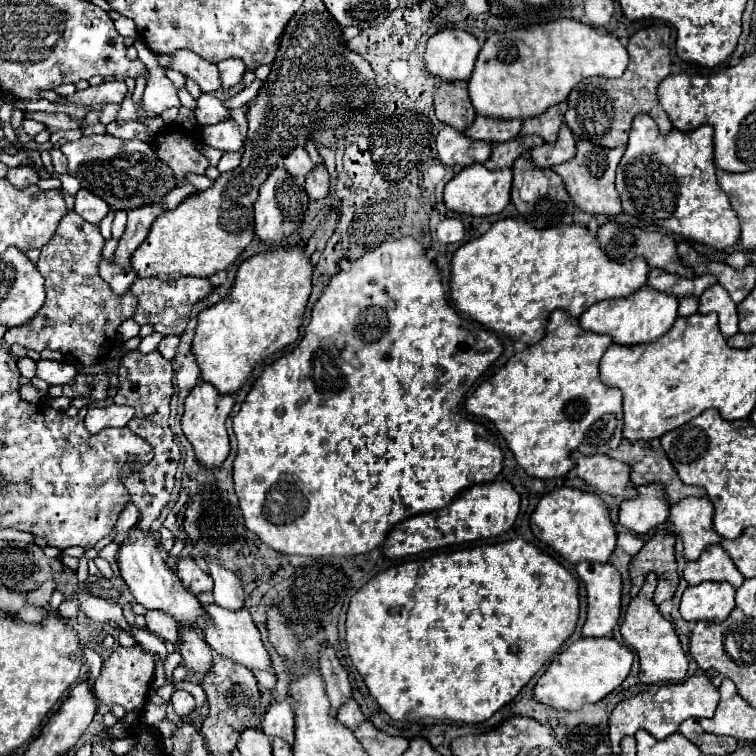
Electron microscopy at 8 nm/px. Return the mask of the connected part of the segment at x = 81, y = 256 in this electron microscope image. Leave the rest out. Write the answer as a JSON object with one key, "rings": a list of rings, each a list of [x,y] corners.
{"rings":[[[68,211],[56,229],[56,237],[42,247],[36,263],[44,277],[46,303],[40,313],[28,321],[28,325],[8,329],[4,341],[8,345],[18,343],[38,353],[44,349],[60,351],[62,355],[74,357],[84,367],[90,367],[102,359],[110,351],[114,343],[112,337],[116,337],[118,327],[132,317],[136,307],[136,297],[132,297],[132,293],[116,297],[112,289],[108,289],[108,283],[98,275],[102,247],[104,237],[98,225],[84,221],[74,211]]]}

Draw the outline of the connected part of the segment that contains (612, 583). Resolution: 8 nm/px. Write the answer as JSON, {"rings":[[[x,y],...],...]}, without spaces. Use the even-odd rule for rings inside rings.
{"rings":[[[582,561],[576,565],[578,577],[586,585],[588,615],[582,637],[606,637],[620,619],[620,573],[610,563]]]}

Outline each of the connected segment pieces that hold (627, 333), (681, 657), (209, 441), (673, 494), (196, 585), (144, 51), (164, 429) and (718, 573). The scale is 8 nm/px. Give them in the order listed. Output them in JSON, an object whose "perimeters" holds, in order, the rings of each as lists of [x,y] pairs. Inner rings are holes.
{"perimeters":[[[[644,285],[642,289],[632,293],[632,297],[626,297],[624,301],[602,301],[592,305],[578,317],[578,321],[584,331],[608,335],[612,343],[632,347],[632,345],[658,341],[664,333],[668,333],[668,329],[674,325],[678,317],[676,311],[678,311],[676,297],[656,293],[654,289],[648,289],[648,285]]],[[[648,573],[640,593],[630,601],[630,605],[626,609],[626,617],[624,617],[624,623],[620,625],[620,633],[626,641],[626,645],[638,653],[638,659],[640,659],[638,677],[642,683],[672,683],[672,681],[678,683],[686,677],[688,659],[682,651],[682,645],[678,641],[678,635],[676,635],[672,623],[666,621],[660,615],[658,607],[652,603],[654,589],[656,589],[656,575]]],[[[198,379],[198,385],[186,397],[184,415],[182,415],[182,431],[184,431],[186,439],[192,443],[198,463],[204,465],[206,469],[220,467],[230,453],[230,441],[228,441],[228,433],[226,433],[226,417],[230,415],[232,405],[234,405],[234,401],[230,395],[216,393],[216,389],[212,389],[212,385],[202,383],[200,379]]],[[[622,439],[622,443],[616,449],[612,449],[608,455],[612,459],[628,463],[628,467],[632,469],[630,479],[636,487],[652,483],[652,481],[662,483],[664,491],[668,495],[668,503],[678,503],[686,497],[704,497],[706,495],[704,489],[684,485],[678,479],[672,463],[668,461],[658,439],[634,441],[634,443],[628,439]]],[[[180,559],[176,573],[178,573],[184,589],[188,589],[192,595],[212,593],[212,589],[214,589],[212,577],[206,571],[202,571],[194,559]]],[[[136,37],[134,47],[138,51],[138,59],[150,71],[150,77],[148,77],[148,83],[144,89],[144,97],[142,97],[142,109],[150,111],[154,115],[162,115],[162,111],[166,111],[170,107],[180,107],[176,89],[170,83],[170,79],[166,77],[166,69],[158,65],[158,57],[142,43],[140,37]]],[[[132,349],[132,351],[124,353],[124,357],[120,359],[118,377],[120,377],[120,387],[114,397],[114,403],[132,405],[136,409],[132,421],[128,423],[128,429],[132,429],[132,433],[144,437],[154,449],[152,465],[148,465],[148,469],[144,469],[144,473],[140,473],[140,477],[136,477],[136,481],[132,485],[128,485],[128,489],[132,493],[132,503],[138,507],[138,513],[140,513],[138,529],[142,533],[148,533],[154,519],[160,515],[160,511],[170,501],[170,493],[174,489],[174,475],[176,475],[176,467],[180,461],[180,449],[174,443],[172,431],[168,429],[168,415],[170,415],[168,405],[170,405],[170,397],[174,393],[174,383],[172,383],[174,369],[172,369],[172,363],[164,361],[164,357],[158,351],[140,353],[138,349]]],[[[708,545],[700,559],[686,565],[682,577],[688,585],[700,585],[704,581],[728,581],[730,585],[740,587],[744,581],[742,573],[720,545]]]]}

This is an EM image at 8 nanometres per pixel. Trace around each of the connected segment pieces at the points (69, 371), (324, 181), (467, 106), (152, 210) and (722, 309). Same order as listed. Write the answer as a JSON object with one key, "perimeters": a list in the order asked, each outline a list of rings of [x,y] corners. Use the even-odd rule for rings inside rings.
{"perimeters":[[[[38,361],[36,377],[46,381],[48,385],[66,385],[72,383],[76,377],[76,369],[70,363],[60,363],[60,361]]],[[[324,165],[314,167],[314,171],[306,177],[306,193],[310,199],[324,199],[328,197],[330,191],[330,179],[328,179],[328,171]]],[[[460,81],[460,85],[442,83],[434,93],[434,109],[440,123],[460,131],[466,131],[476,119],[476,111],[468,97],[468,85],[464,81]]],[[[162,203],[156,205],[144,205],[140,209],[128,211],[128,225],[126,231],[122,235],[122,239],[118,241],[118,249],[114,253],[114,263],[122,269],[130,269],[130,257],[132,253],[140,247],[140,243],[144,243],[144,239],[150,233],[150,227],[154,223],[154,219],[164,211]]],[[[716,283],[712,289],[700,297],[700,307],[698,313],[716,313],[720,321],[720,331],[724,337],[732,337],[738,333],[738,313],[734,301],[728,297],[728,293]]]]}

